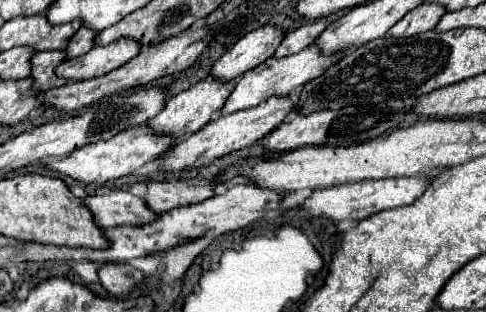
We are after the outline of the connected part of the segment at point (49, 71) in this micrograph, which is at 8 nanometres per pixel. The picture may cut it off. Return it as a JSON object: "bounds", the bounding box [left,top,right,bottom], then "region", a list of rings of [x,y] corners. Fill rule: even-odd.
{"bounds":[32,50,68,90],"region":[[[50,50],[50,52],[36,52],[32,58],[32,78],[34,78],[34,88],[38,90],[50,90],[56,86],[66,84],[68,80],[62,82],[62,78],[58,78],[54,74],[54,68],[64,62],[66,52],[64,50]]]}

